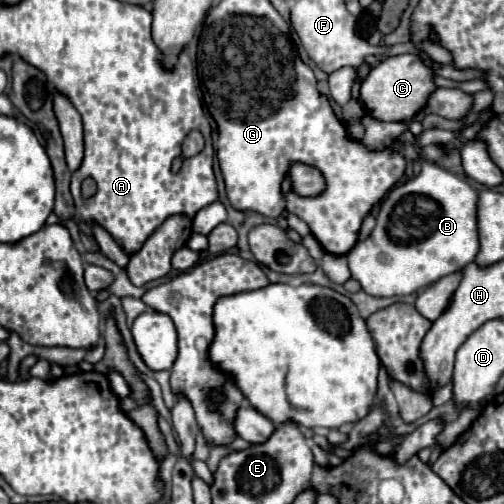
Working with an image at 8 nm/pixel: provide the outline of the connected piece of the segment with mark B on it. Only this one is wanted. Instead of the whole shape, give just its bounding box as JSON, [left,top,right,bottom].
[347,162,479,296]

